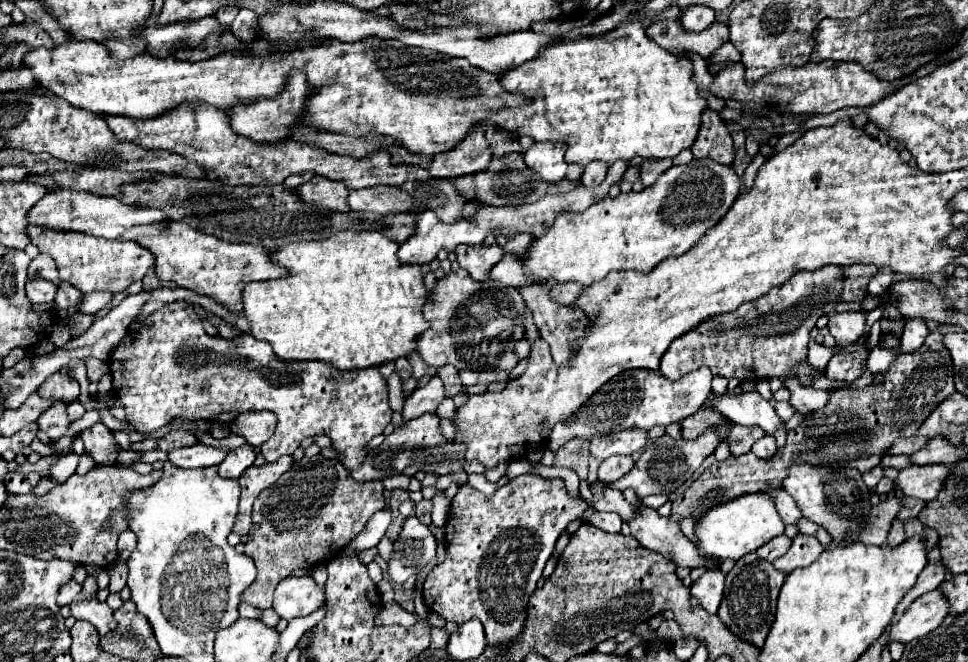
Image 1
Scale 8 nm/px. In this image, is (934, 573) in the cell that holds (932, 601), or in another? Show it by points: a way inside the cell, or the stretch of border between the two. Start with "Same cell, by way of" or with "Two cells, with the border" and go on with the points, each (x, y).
Two cells, with the border (896, 621), (899, 621), (899, 618), (905, 613), (905, 610), (911, 605), (913, 600), (927, 592), (938, 589)

